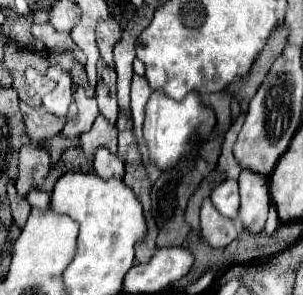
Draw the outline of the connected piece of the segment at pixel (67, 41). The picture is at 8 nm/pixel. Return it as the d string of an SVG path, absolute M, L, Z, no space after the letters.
M33 23L31 33L35 35L35 39L41 39L49 51L51 51L51 49L53 49L55 53L73 51L75 59L77 59L79 63L85 63L85 55L83 55L83 51L79 51L79 49L75 47L75 43L73 43L73 39L71 39L69 33L59 33L59 31L55 31L49 23L43 23L43 25Z

